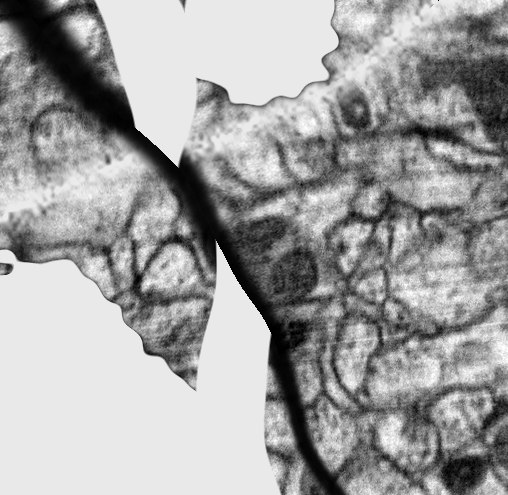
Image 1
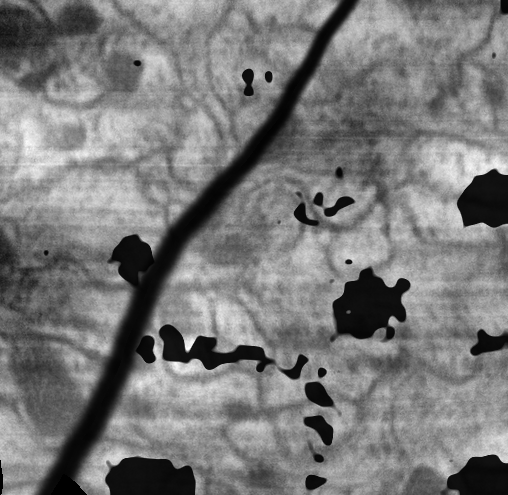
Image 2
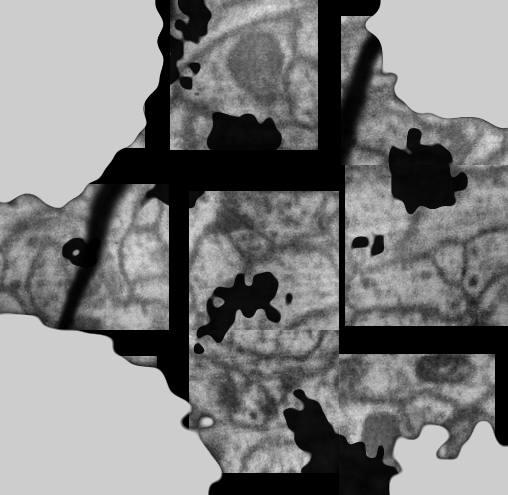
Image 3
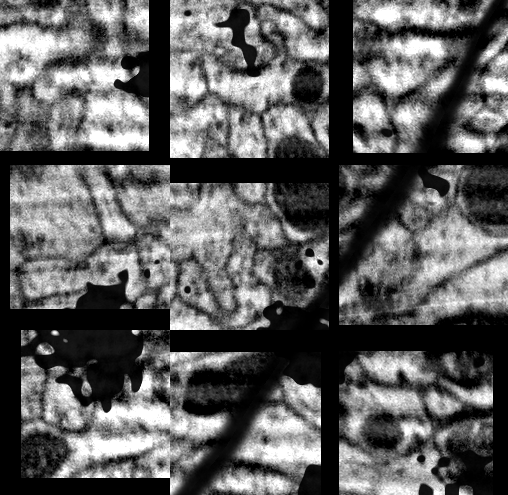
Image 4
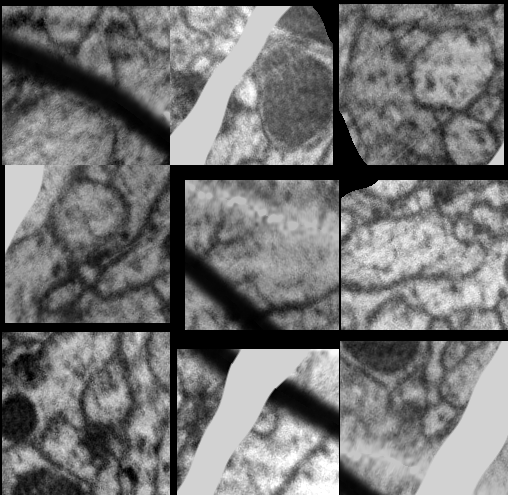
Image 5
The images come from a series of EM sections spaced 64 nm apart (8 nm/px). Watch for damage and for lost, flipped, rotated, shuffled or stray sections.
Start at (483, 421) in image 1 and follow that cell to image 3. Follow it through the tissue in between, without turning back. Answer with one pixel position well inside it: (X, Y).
(428, 414)

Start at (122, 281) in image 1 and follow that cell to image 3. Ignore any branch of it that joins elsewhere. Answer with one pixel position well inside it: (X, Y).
(451, 256)

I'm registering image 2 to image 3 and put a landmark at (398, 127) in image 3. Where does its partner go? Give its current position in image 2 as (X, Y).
(287, 54)

